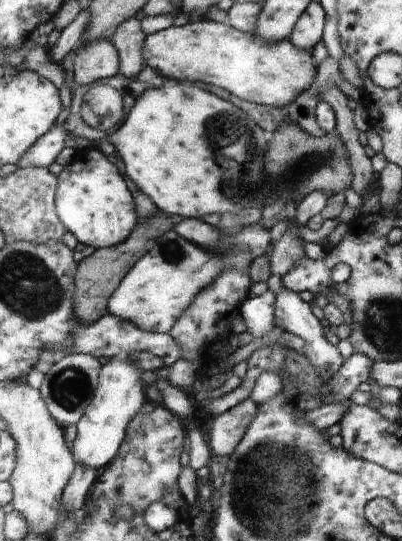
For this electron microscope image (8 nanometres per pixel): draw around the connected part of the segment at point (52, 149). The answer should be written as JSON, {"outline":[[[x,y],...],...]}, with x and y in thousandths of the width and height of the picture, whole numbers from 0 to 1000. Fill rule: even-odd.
{"outline":[[[162,231],[122,240],[97,261],[42,299],[47,311],[117,311],[162,274],[167,240]]]}

